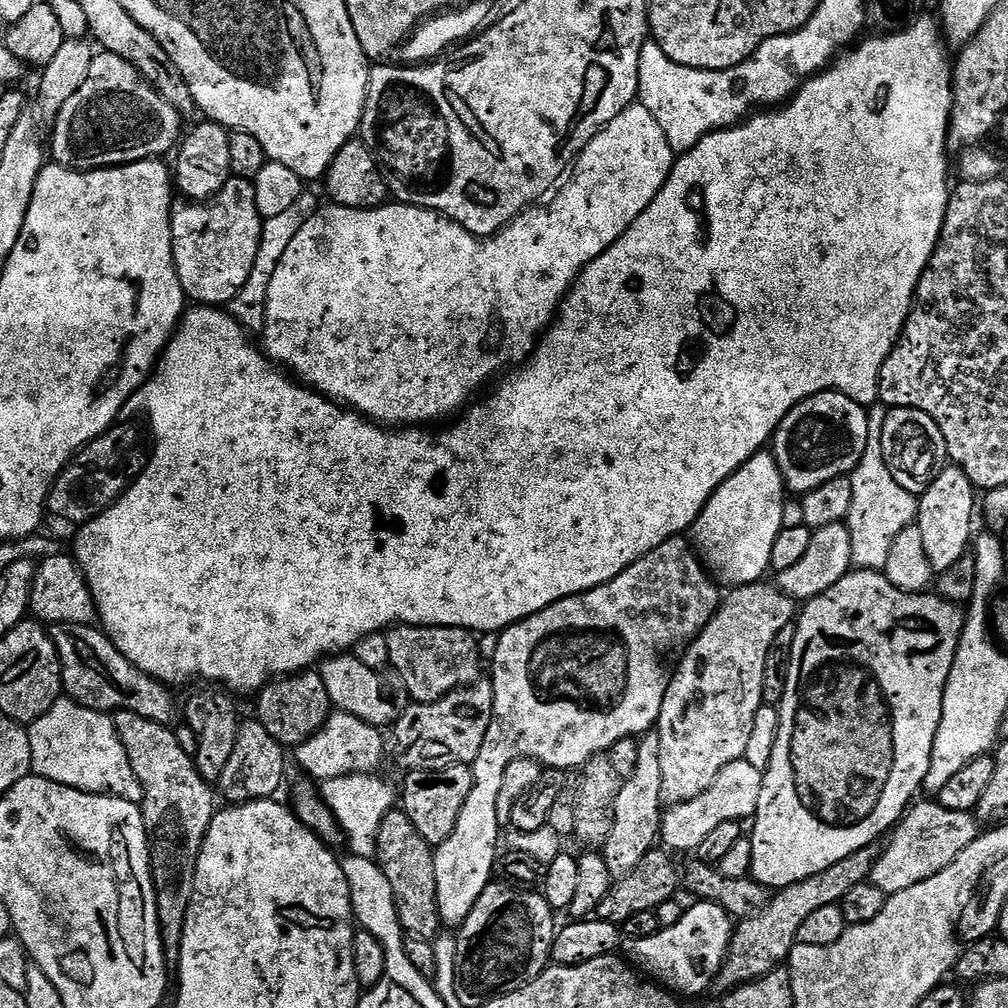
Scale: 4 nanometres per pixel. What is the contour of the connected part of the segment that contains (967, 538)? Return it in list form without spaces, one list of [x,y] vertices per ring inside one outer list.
[[[941,468],[928,489],[919,493],[915,523],[918,530],[922,530],[922,543],[926,549],[926,558],[930,558],[933,573],[939,574],[949,566],[954,566],[958,558],[969,555],[974,537],[972,519],[975,516],[978,516],[978,489],[960,468]]]

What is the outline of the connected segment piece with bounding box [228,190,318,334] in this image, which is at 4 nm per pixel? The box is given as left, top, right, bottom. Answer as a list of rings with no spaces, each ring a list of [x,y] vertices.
[[[306,190],[299,198],[288,207],[283,214],[278,214],[275,218],[264,221],[262,238],[258,242],[258,258],[254,258],[254,270],[250,270],[250,278],[246,278],[246,286],[235,295],[228,305],[228,313],[235,318],[243,327],[251,333],[261,333],[264,329],[266,314],[266,302],[268,301],[270,281],[274,278],[274,270],[278,270],[278,262],[282,262],[282,254],[294,242],[294,237],[302,226],[318,210],[318,203],[311,196],[311,191]]]

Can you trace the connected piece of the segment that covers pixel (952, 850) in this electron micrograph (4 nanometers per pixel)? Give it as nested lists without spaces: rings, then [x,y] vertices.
[[[939,802],[920,803],[913,803],[904,813],[891,833],[892,841],[883,845],[872,871],[872,884],[886,893],[907,890],[909,886],[918,886],[918,882],[926,882],[926,878],[934,878],[934,874],[946,870],[946,866],[950,866],[950,862],[954,862],[954,858],[958,858],[982,831],[977,817],[971,812],[946,810]]]

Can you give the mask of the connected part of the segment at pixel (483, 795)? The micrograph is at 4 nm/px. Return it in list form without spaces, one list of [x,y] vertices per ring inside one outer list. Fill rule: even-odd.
[[[678,535],[662,542],[662,546],[658,546],[653,552],[646,554],[626,570],[622,570],[622,574],[615,576],[610,583],[554,602],[550,606],[546,606],[546,610],[533,616],[527,616],[525,620],[519,620],[518,623],[512,624],[499,633],[500,641],[497,642],[496,649],[492,652],[492,673],[490,673],[494,690],[494,714],[490,722],[490,730],[486,730],[486,742],[482,742],[482,750],[478,750],[478,758],[470,765],[474,786],[470,786],[470,798],[466,798],[466,806],[462,806],[462,814],[458,814],[458,826],[454,826],[454,834],[450,834],[450,838],[446,838],[446,842],[442,842],[435,849],[434,878],[438,878],[438,910],[440,911],[441,925],[459,926],[463,924],[464,919],[470,914],[470,910],[474,910],[474,902],[478,902],[482,890],[486,890],[486,886],[493,883],[494,869],[498,864],[496,847],[499,846],[500,840],[502,844],[502,832],[500,836],[502,822],[498,818],[498,794],[502,790],[502,778],[506,774],[506,766],[510,766],[510,762],[518,762],[518,758],[530,758],[536,760],[545,769],[569,770],[568,768],[573,768],[573,770],[579,770],[596,756],[607,753],[620,739],[639,738],[644,733],[653,731],[660,718],[664,691],[668,689],[668,680],[666,672],[664,676],[664,664],[660,661],[660,652],[668,652],[671,648],[678,647],[679,644],[684,646],[695,640],[698,633],[712,621],[721,603],[722,592],[716,581],[709,577],[691,543],[683,535]]]

